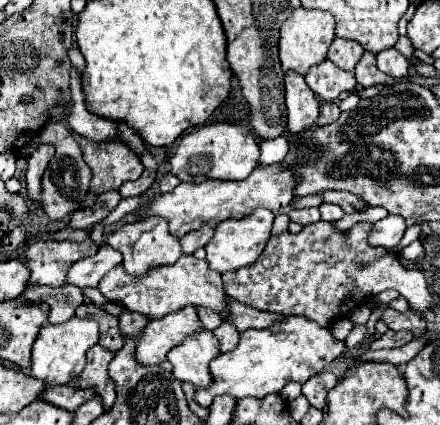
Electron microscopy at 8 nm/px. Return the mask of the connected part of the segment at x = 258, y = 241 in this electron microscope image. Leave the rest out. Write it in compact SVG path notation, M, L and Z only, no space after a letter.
M257 208L251 216L241 218L241 220L225 220L225 222L221 222L215 228L213 238L205 246L209 268L223 274L223 272L237 270L237 268L253 264L261 256L267 240L271 238L271 226L273 226L273 212L269 212L265 208Z

